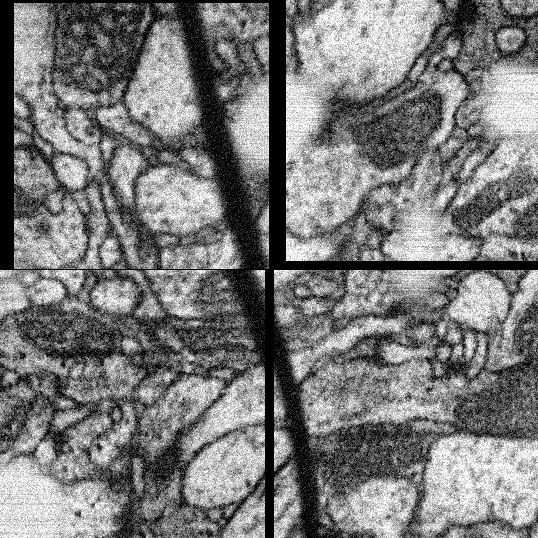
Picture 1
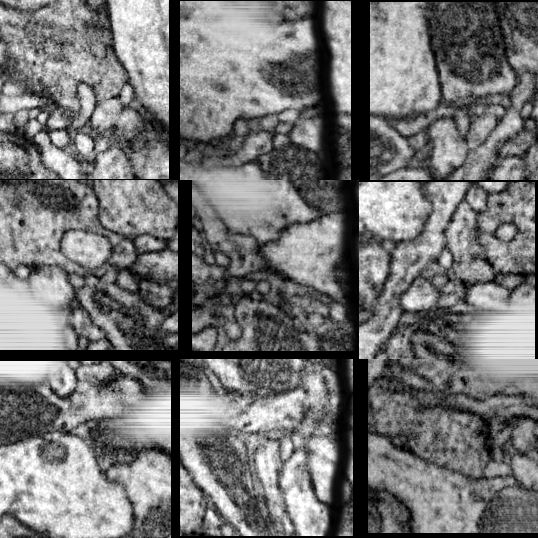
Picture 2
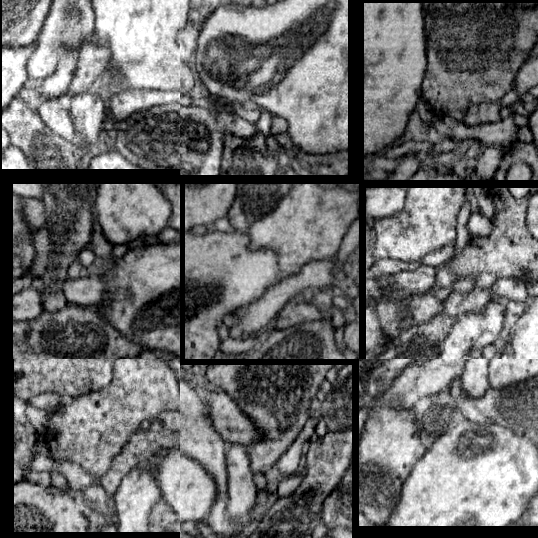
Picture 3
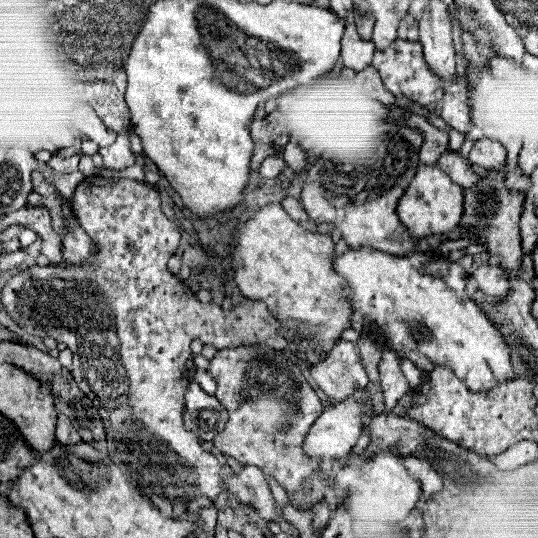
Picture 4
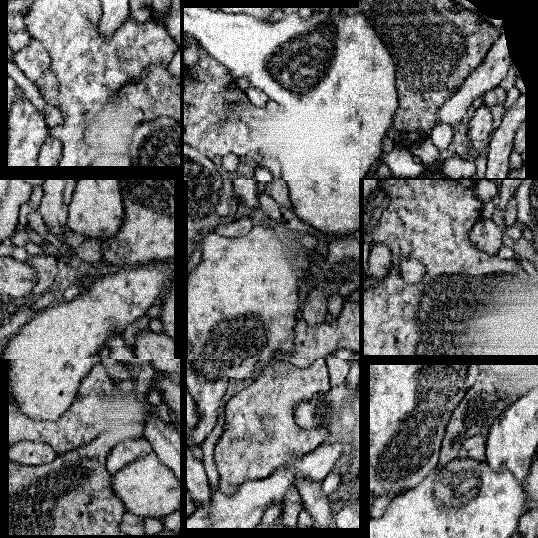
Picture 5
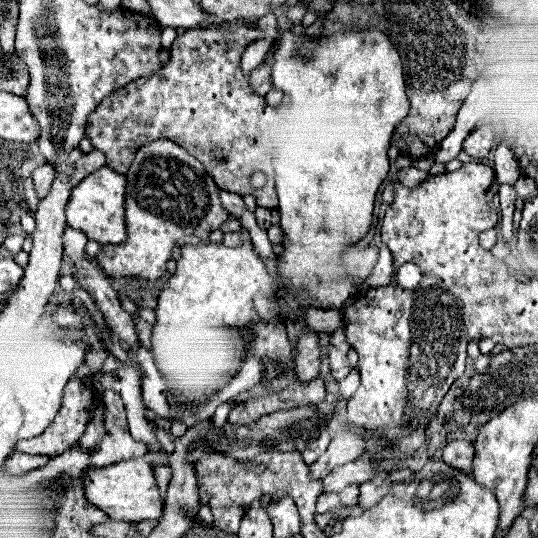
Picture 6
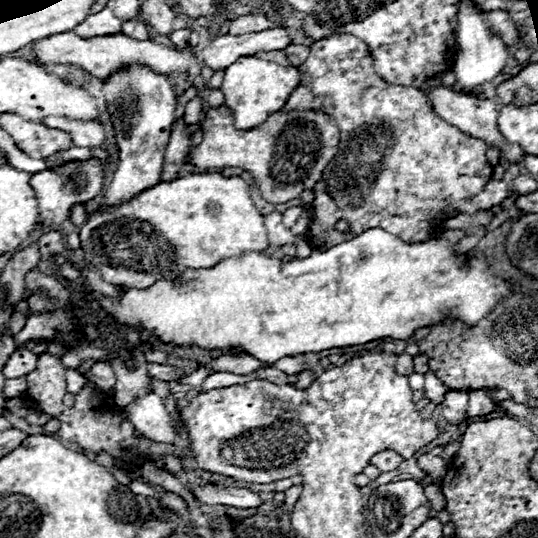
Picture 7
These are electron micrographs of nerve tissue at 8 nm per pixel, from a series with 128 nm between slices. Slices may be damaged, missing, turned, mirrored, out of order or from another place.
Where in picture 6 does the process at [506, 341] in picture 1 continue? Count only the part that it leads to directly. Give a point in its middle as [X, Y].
[503, 450]

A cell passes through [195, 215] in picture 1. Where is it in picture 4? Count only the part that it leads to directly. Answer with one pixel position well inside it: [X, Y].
[433, 204]

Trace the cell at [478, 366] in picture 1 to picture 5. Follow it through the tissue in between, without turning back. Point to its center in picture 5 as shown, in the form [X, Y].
[474, 449]

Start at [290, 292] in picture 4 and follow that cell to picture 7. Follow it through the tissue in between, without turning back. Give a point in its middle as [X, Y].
[197, 220]

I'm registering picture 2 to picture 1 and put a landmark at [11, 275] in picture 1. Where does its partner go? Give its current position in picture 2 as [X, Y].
[517, 279]

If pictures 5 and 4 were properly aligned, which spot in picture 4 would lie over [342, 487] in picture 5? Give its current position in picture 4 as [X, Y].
[202, 498]

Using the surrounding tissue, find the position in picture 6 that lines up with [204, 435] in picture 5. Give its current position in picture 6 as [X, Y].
[197, 446]

